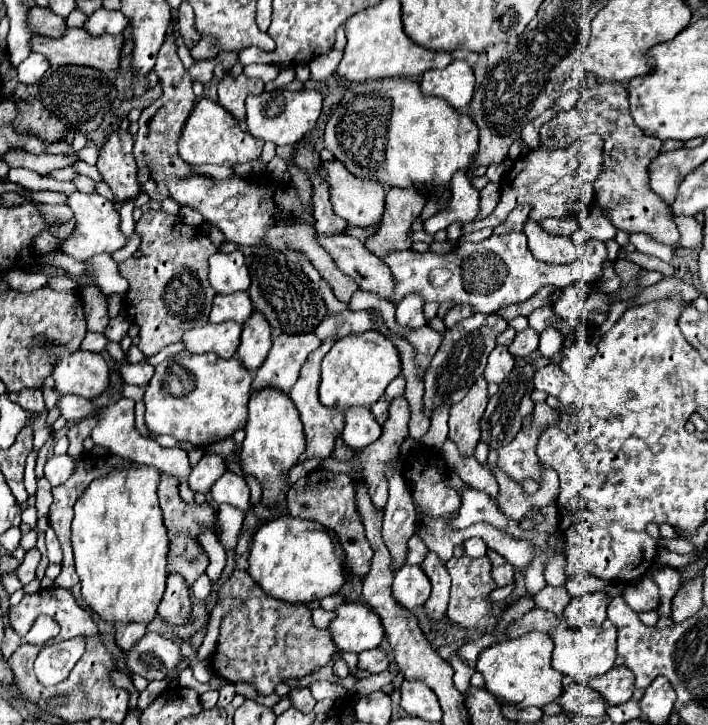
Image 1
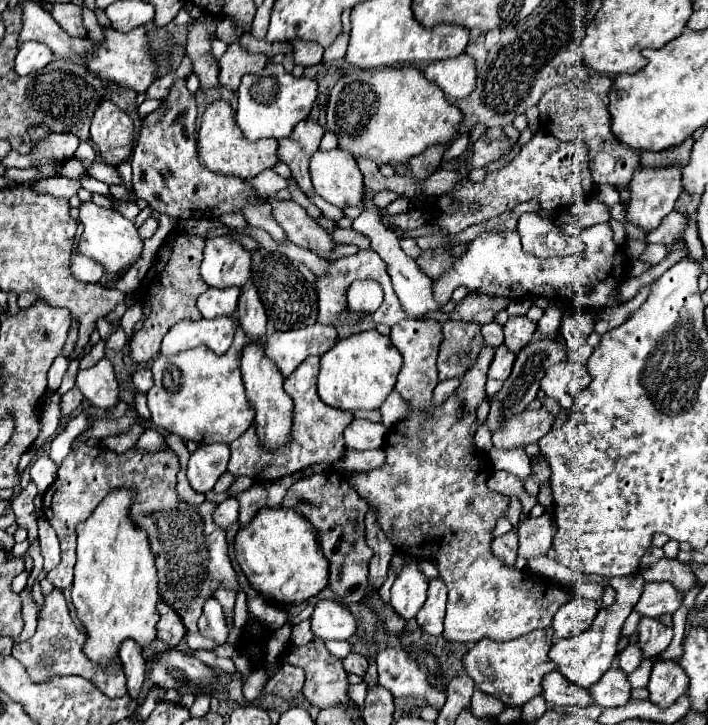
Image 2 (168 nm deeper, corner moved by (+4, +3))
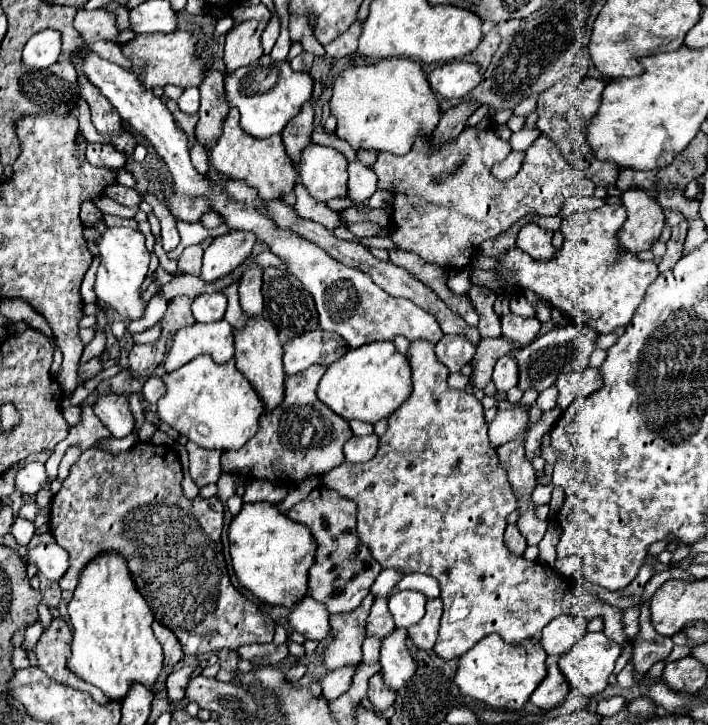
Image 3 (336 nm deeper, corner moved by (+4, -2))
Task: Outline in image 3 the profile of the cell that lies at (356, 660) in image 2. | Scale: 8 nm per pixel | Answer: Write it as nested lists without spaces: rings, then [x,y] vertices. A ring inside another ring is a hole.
[[[346,665],[342,669],[334,669],[330,671],[324,681],[322,681],[322,695],[328,699],[328,701],[334,701],[338,699],[342,693],[346,693],[352,685],[352,677],[356,673],[358,665]]]

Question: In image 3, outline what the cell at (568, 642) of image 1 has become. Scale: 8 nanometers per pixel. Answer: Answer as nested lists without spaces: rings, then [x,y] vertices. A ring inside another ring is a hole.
[[[586,633],[572,649],[568,649],[564,655],[560,655],[558,667],[560,667],[562,675],[568,679],[571,689],[576,689],[578,693],[582,693],[586,697],[594,697],[608,685],[608,677],[614,669],[616,659],[620,657],[620,651],[622,651],[620,645],[610,641],[604,633]]]

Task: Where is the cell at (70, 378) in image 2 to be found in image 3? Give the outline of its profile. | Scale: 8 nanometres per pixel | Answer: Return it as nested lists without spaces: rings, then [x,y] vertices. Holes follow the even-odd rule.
[[[96,333],[96,337],[86,345],[80,363],[86,363],[92,357],[100,357],[102,351],[104,351],[104,347],[106,347],[106,335],[104,333]]]

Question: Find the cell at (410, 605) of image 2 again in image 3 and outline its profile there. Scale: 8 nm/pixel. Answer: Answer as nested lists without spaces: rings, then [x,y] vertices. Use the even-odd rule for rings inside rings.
[[[398,591],[388,601],[390,613],[396,621],[396,627],[408,629],[424,617],[426,595],[420,591]]]

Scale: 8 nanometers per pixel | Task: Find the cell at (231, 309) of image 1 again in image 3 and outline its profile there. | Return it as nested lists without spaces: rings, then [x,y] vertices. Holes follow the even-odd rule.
[[[212,293],[212,295],[200,295],[192,303],[192,313],[196,321],[200,323],[212,323],[220,321],[226,311],[226,295],[224,293]]]

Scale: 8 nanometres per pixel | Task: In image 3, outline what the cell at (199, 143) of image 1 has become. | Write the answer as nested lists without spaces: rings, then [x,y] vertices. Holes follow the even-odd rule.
[[[230,107],[228,115],[226,115],[226,119],[222,123],[222,133],[220,133],[216,145],[208,153],[210,165],[218,173],[226,175],[228,179],[244,179],[250,187],[258,189],[258,193],[264,199],[280,199],[280,197],[284,197],[286,193],[292,191],[292,187],[294,187],[294,183],[298,179],[298,171],[292,165],[290,157],[286,157],[280,135],[266,137],[266,139],[258,141],[258,139],[242,133],[242,129],[238,125],[238,119],[240,119],[238,109]]]

